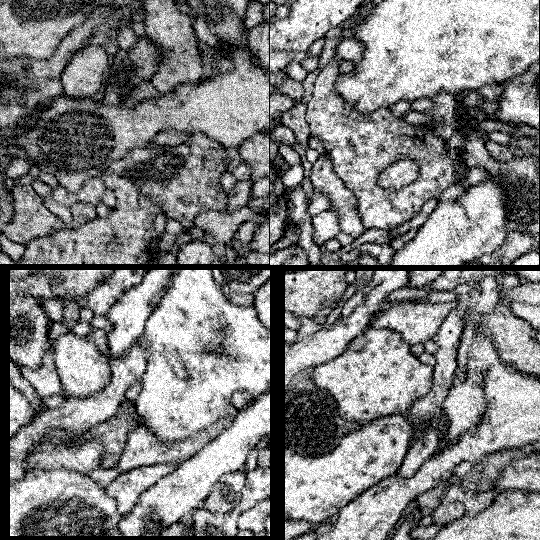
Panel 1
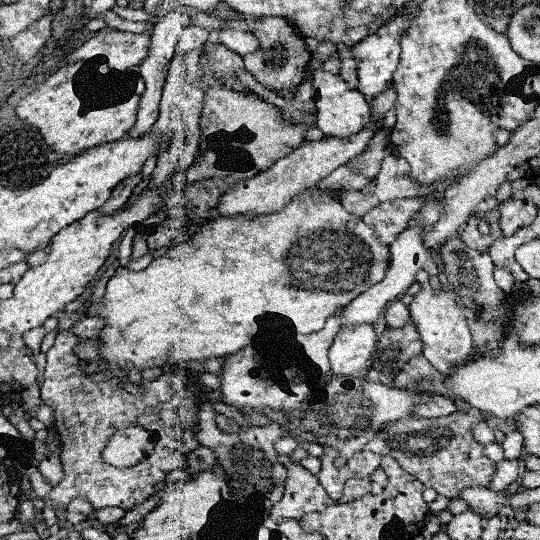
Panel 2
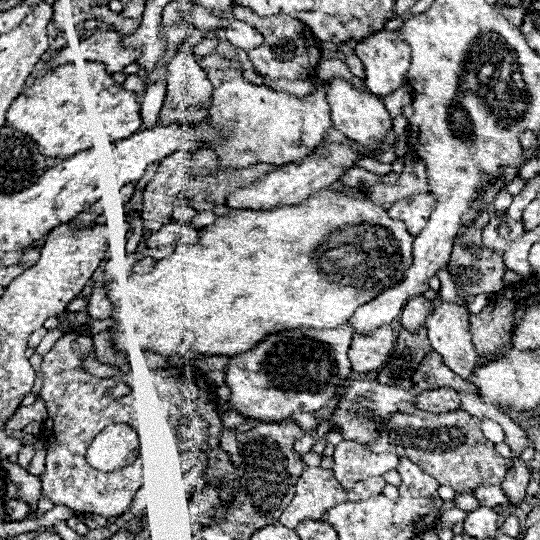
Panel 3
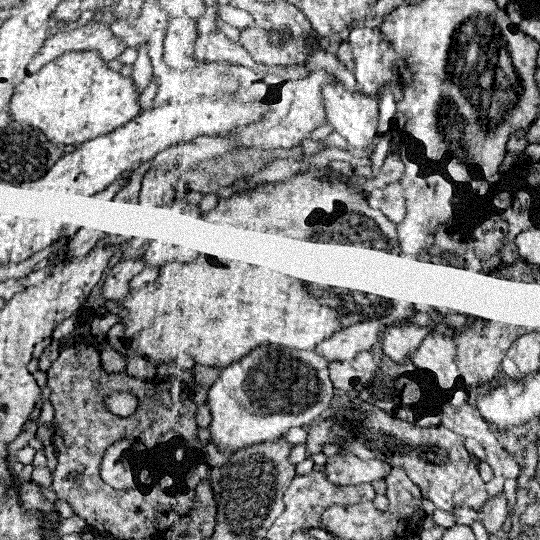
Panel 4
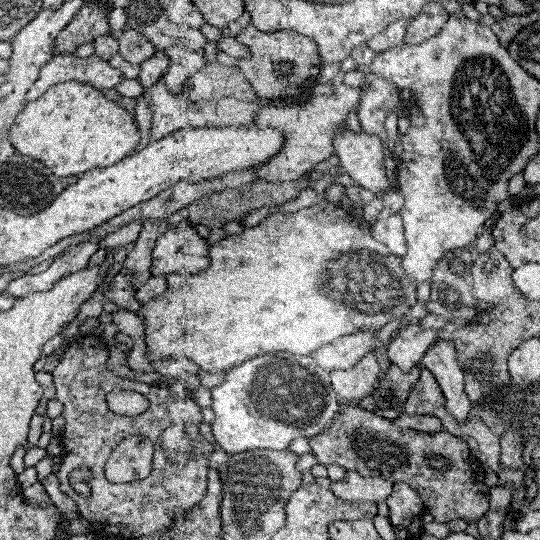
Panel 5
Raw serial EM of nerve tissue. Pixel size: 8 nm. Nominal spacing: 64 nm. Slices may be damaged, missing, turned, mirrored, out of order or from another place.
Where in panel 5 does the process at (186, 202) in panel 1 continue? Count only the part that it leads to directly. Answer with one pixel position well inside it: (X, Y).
(439, 466)

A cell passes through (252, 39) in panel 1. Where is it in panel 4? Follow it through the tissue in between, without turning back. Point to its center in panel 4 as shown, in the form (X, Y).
(523, 358)

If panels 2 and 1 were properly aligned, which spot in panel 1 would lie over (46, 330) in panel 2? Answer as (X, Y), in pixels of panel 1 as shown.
(318, 53)

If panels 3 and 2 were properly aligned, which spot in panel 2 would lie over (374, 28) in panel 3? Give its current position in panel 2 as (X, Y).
(365, 30)

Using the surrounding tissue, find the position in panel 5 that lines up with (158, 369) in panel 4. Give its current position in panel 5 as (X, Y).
(162, 375)

